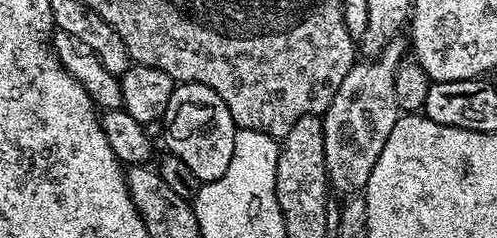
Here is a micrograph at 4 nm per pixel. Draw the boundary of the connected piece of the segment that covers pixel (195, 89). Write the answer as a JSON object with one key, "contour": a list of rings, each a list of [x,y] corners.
{"contour":[[[192,81],[176,84],[161,120],[164,124],[162,144],[166,152],[182,159],[193,170],[193,175],[197,175],[200,183],[216,181],[225,175],[225,167],[229,167],[229,159],[233,159],[233,139],[237,126],[229,115],[229,107],[225,107],[217,91]]]}

